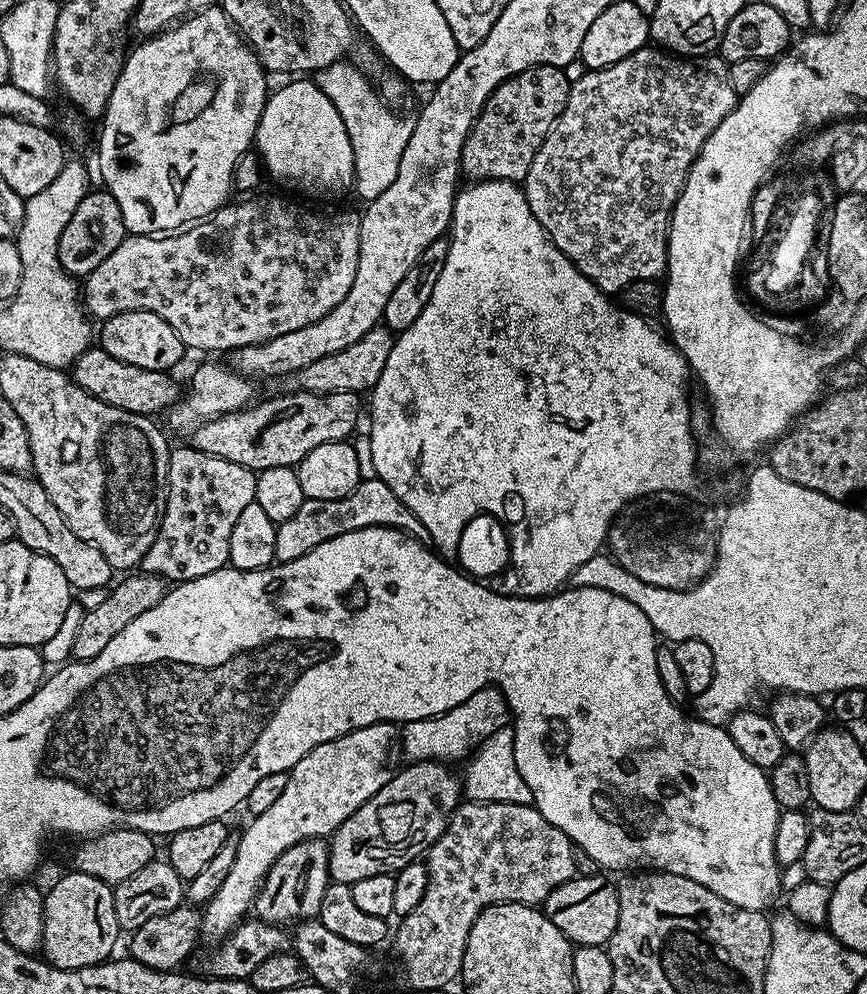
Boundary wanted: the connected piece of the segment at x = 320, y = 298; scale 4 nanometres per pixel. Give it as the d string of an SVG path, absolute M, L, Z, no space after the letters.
M260 196L255 198L244 198L241 204L229 202L224 207L213 212L206 220L201 220L189 227L187 230L177 231L175 234L161 234L159 236L133 236L125 235L124 240L114 250L114 254L108 257L82 284L82 303L87 315L93 321L103 322L114 318L114 314L123 312L153 312L158 314L178 334L178 338L184 343L185 349L197 348L200 352L225 352L231 353L242 346L261 344L270 338L278 338L282 334L290 334L294 330L302 330L302 326L310 326L318 322L330 310L334 310L346 294L354 286L354 276L358 274L358 254L360 253L360 216L352 212L332 212L325 220L316 224L316 232L312 232L312 212L295 204L292 200L283 200L280 196Z

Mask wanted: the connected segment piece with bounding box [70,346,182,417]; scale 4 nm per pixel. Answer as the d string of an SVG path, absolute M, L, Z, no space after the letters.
M90 346L75 364L71 365L70 375L82 390L94 394L102 402L110 406L118 406L118 410L126 410L130 414L155 417L156 412L163 413L171 409L181 395L182 388L171 380L168 372L142 370L142 366L130 366L130 362L118 362L118 358L110 358L106 350L99 346Z

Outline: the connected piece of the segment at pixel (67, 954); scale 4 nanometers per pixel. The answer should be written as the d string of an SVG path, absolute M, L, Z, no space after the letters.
M68 870L61 880L56 880L52 884L52 889L47 889L44 897L44 942L42 945L43 959L47 960L49 964L55 968L65 968L66 970L74 970L75 968L85 968L86 966L94 966L95 964L105 963L113 955L112 952L116 948L116 943L120 940L122 929L118 922L118 914L114 914L114 888L113 885L102 882L98 878L94 878L90 874L82 874L75 870Z

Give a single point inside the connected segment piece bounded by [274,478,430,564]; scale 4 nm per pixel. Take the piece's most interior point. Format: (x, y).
(372, 504)

